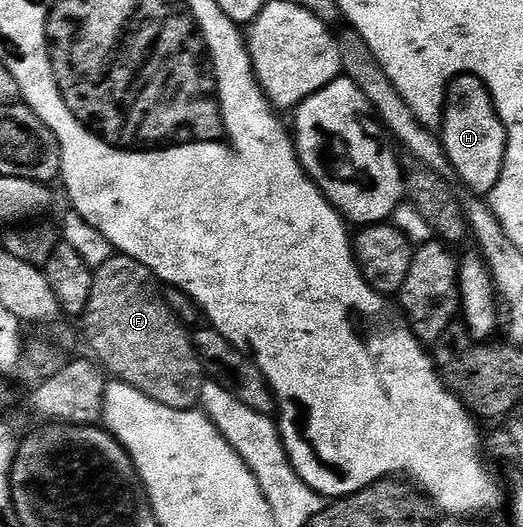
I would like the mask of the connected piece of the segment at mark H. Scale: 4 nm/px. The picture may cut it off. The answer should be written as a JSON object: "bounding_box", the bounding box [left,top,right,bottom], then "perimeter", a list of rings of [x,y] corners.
{"bounding_box":[440,73,507,196],"perimeter":[[[461,73],[452,78],[444,95],[444,108],[442,108],[440,138],[448,161],[452,165],[455,176],[470,189],[473,196],[489,196],[501,177],[501,169],[505,161],[505,147],[507,137],[504,125],[496,111],[496,106],[489,95],[488,89],[480,79],[471,73]]]}

